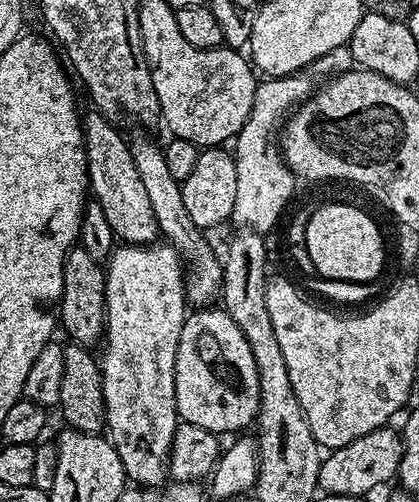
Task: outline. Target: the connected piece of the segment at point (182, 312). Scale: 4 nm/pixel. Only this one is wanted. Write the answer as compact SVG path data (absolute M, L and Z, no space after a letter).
M169 243L152 245L119 244L105 262L106 323L101 346L102 386L106 404L108 440L124 463L131 482L139 486L167 484L170 471L170 448L179 423L176 407L176 351L180 331L188 316L186 278L182 258Z

